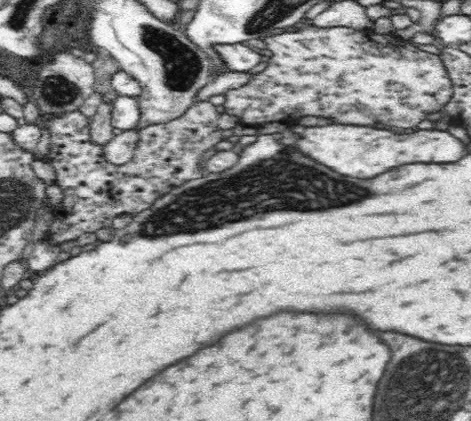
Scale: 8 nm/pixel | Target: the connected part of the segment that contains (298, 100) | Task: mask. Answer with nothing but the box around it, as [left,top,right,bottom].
[224,27,451,128]

